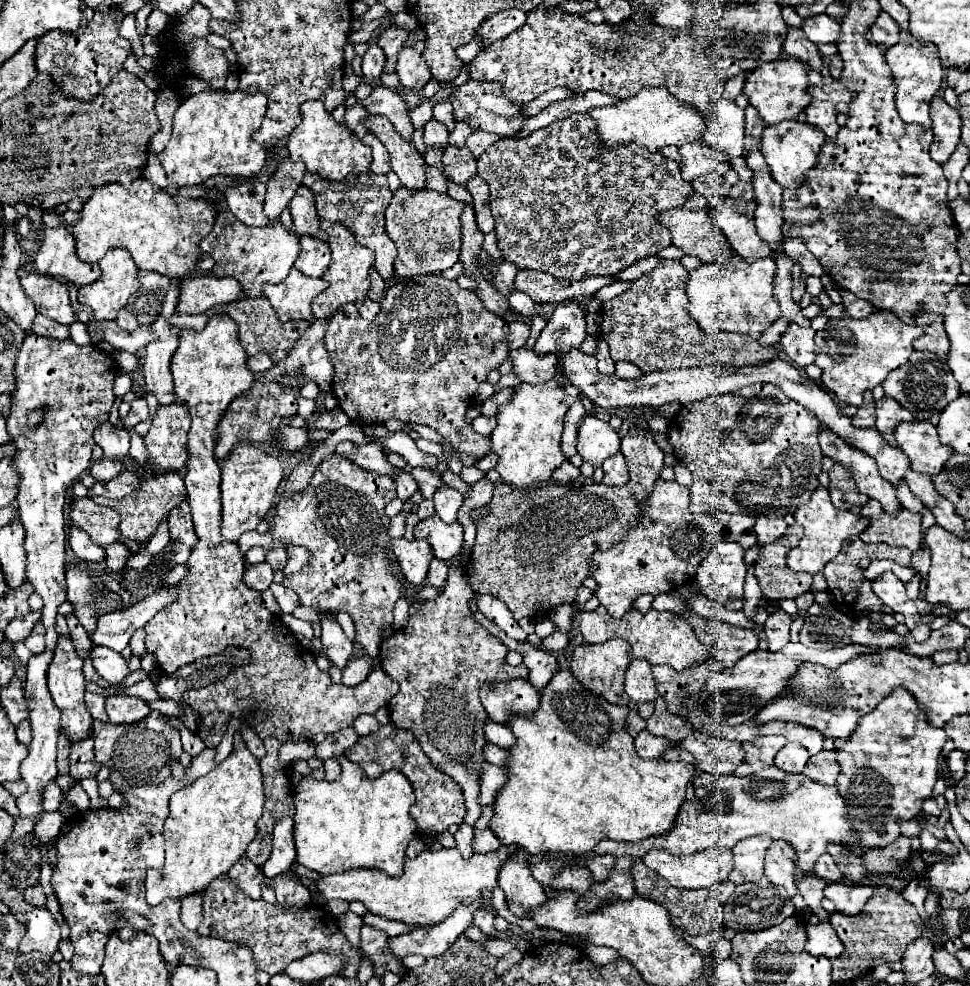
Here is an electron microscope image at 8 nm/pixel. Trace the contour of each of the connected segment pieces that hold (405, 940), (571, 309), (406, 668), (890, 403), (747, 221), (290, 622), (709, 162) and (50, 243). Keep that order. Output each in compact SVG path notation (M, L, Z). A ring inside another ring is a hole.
M483 901L477 905L461 905L453 915L449 915L441 925L419 927L411 933L403 933L389 939L389 951L403 959L405 955L417 953L423 957L437 957L447 951L447 947L473 923L473 911L483 909Z
M577 301L559 305L551 321L543 327L533 351L537 355L549 355L577 349L587 337L583 315L585 313L581 311L581 305Z
M451 567L449 577L445 581L445 591L441 591L435 599L413 603L409 607L407 625L383 639L379 661L381 669L401 687L399 693L389 701L393 725L413 731L431 763L461 785L467 805L467 815L463 823L473 827L481 815L481 805L477 805L477 793L479 793L479 769L481 763L485 761L483 747L487 743L483 735L487 713L479 701L479 687L487 681L509 681L513 677L527 677L527 669L525 665L509 667L505 663L507 655L505 645L501 645L501 641L491 637L477 621L473 621L473 613L469 609L471 595L473 589L465 577L465 571L461 567Z
M883 397L881 401L877 401L875 409L877 409L877 425L875 425L877 431L881 433L881 437L885 437L885 441L891 447L897 447L893 431L901 421L913 421L913 415L891 397Z
M727 197L723 205L709 209L709 217L711 221L717 221L731 249L747 263L753 263L757 259L771 255L769 245L765 245L765 241L757 237L757 231L753 225L753 211L743 209L743 201L737 201L735 205L735 199Z
M281 615L281 619L283 619L283 623L285 623L293 633L297 633L297 635L305 635L307 639L313 637L313 627L311 627L311 623L297 621L293 615Z
M687 143L683 147L679 147L679 153L683 157L683 161L679 163L681 167L681 175L685 181L693 181L701 175L707 175L711 171L717 171L721 175L725 175L731 165L727 161L727 155L715 151L715 149L709 149L701 143Z
M47 211L43 214L43 239L41 247L35 253L35 269L41 275L61 275L83 287L101 277L97 263L83 263L77 257L75 237L61 223L59 214Z

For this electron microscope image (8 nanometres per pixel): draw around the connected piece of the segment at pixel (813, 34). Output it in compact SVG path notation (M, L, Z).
M815 15L803 21L801 25L805 37L813 43L837 43L841 35L841 25L829 15Z

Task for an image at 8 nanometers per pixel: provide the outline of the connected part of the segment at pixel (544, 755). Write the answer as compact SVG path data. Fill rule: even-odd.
M571 671L555 673L545 689L541 689L539 709L531 717L517 713L509 717L507 727L515 735L515 745L507 749L507 781L493 801L495 815L489 821L489 829L503 845L523 847L529 855L551 851L583 857L593 881L603 881L603 877L613 869L615 859L591 853L595 845L605 837L639 841L649 835L667 833L685 801L685 789L693 779L695 769L683 761L671 763L663 759L641 759L633 747L633 737L625 729L627 707L613 705L603 697L585 691L589 689L585 689Z

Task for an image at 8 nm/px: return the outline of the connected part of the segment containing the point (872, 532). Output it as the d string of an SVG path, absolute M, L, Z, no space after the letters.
M873 499L861 507L861 515L869 519L869 527L861 533L865 543L887 543L891 547L907 547L911 551L919 549L921 515L903 509L897 517L893 517L883 511L879 501Z

